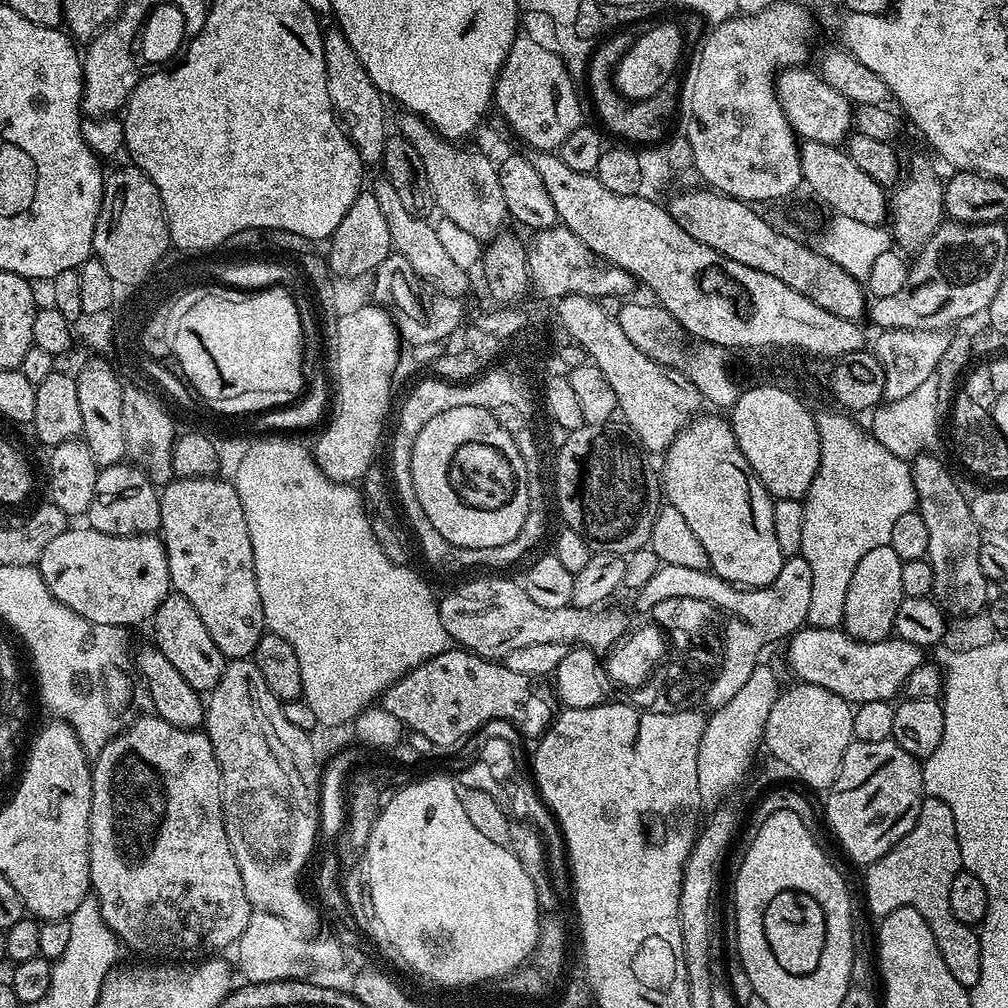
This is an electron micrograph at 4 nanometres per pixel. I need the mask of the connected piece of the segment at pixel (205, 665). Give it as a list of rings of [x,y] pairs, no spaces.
[[[168,595],[158,606],[155,616],[150,621],[150,627],[156,635],[156,649],[166,654],[166,659],[174,665],[178,674],[182,674],[182,678],[186,678],[186,682],[190,682],[194,691],[208,694],[218,686],[224,673],[226,658],[218,650],[214,638],[210,638],[210,630],[206,630],[202,618],[198,618],[198,610],[194,610],[194,606],[190,606],[190,602],[186,602],[184,596]]]

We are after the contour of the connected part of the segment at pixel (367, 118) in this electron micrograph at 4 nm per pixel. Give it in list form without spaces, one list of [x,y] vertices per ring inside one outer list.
[[[339,27],[323,33],[324,37],[324,61],[326,62],[326,90],[330,90],[330,102],[332,109],[336,111],[336,119],[341,128],[358,150],[360,160],[366,166],[379,165],[384,159],[384,104],[385,97],[380,95],[378,86],[370,82],[370,74],[366,74],[366,66],[354,54],[354,46],[346,42],[346,38],[340,33]]]

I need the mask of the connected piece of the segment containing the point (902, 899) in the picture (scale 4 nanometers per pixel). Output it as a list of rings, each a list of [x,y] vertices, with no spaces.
[[[925,795],[920,802],[916,825],[884,856],[867,865],[864,876],[864,900],[876,918],[889,916],[899,908],[913,908],[926,918],[930,930],[934,934],[934,942],[938,942],[938,950],[942,950],[942,958],[950,974],[969,990],[978,982],[978,974],[982,972],[982,954],[980,953],[980,933],[973,925],[958,922],[954,918],[954,910],[950,910],[950,882],[954,882],[954,874],[962,870],[960,847],[954,826],[954,814],[950,814],[950,806],[938,798]]]

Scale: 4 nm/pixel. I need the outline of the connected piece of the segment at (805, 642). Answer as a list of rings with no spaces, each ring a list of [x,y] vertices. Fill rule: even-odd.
[[[804,626],[787,641],[788,664],[801,684],[822,686],[857,706],[900,696],[910,674],[926,662],[925,649],[899,638],[856,640],[840,628]]]

